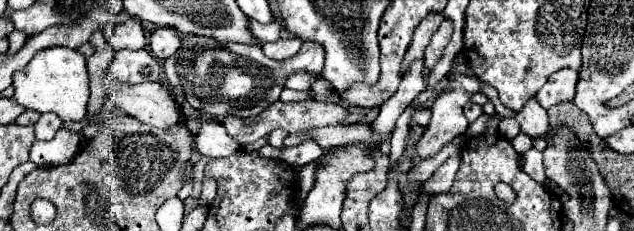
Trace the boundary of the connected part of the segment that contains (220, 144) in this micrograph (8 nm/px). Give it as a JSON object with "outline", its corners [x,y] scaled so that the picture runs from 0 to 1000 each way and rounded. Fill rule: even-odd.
{"outline":[[[323,528],[308,589],[308,649],[330,684],[352,684],[374,658],[380,623],[358,580],[345,528]]]}

